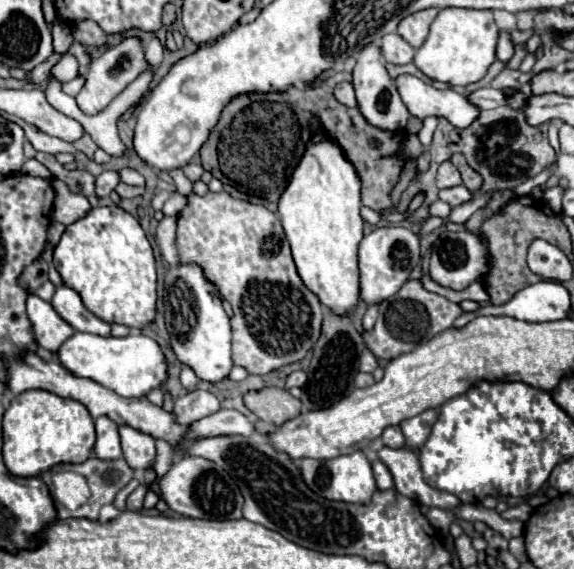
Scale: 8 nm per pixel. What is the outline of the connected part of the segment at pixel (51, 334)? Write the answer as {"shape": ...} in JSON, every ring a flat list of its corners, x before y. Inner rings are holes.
{"shape":[[31,293,27,299,27,315,33,323,33,333,37,343,49,349,53,355,59,351,59,345,63,345,63,341,67,341,75,333,75,329,57,315,51,303]]}

